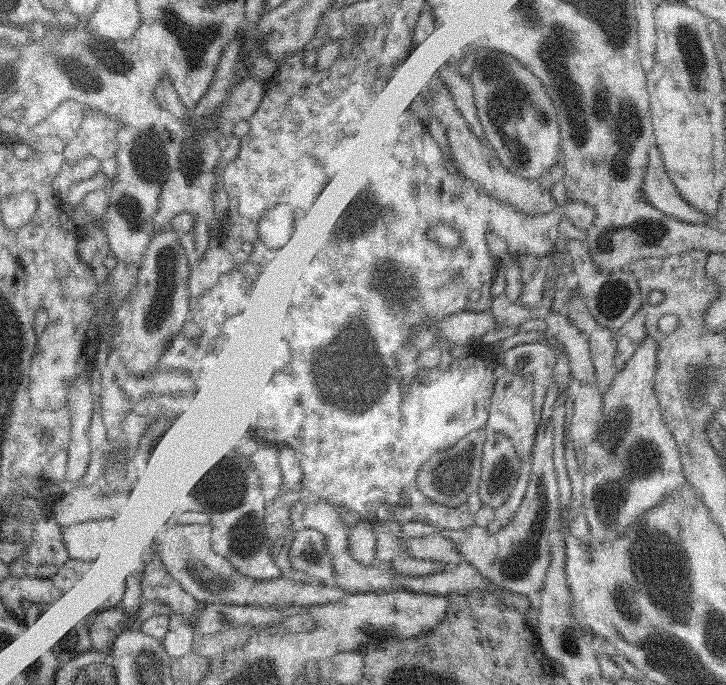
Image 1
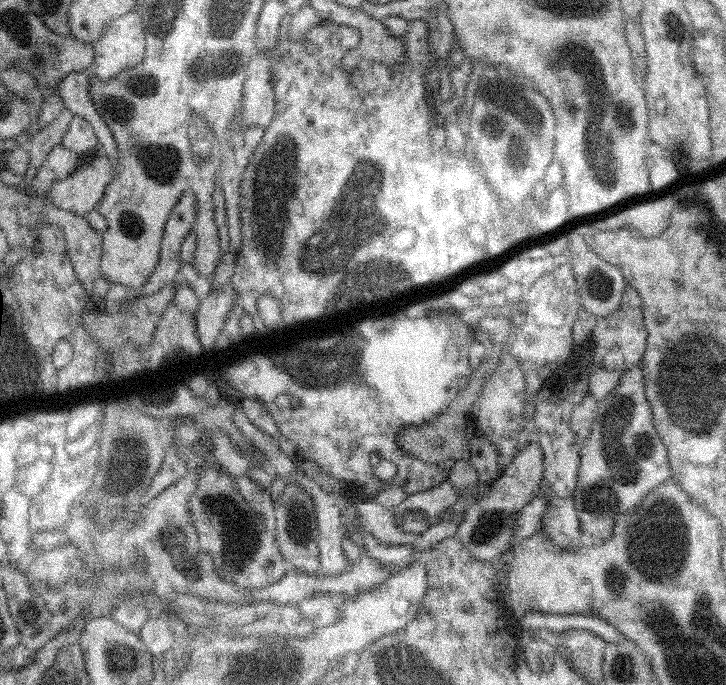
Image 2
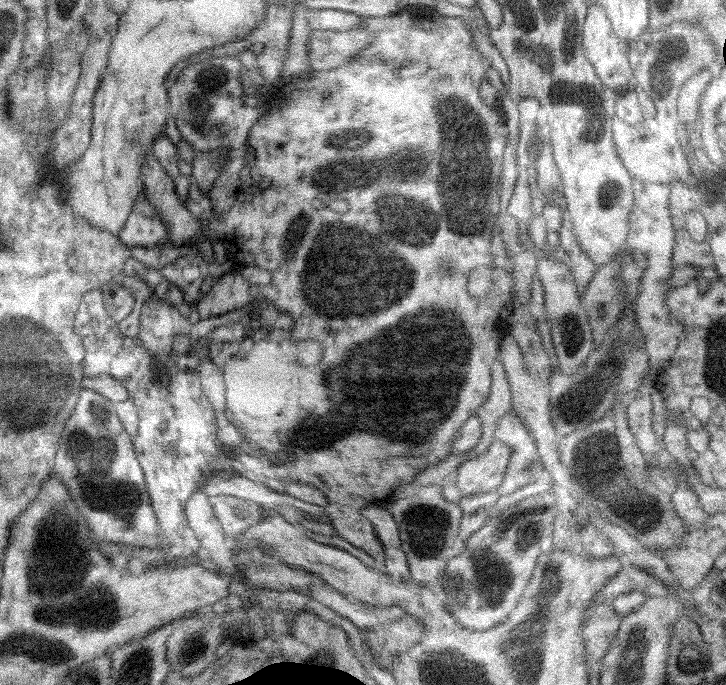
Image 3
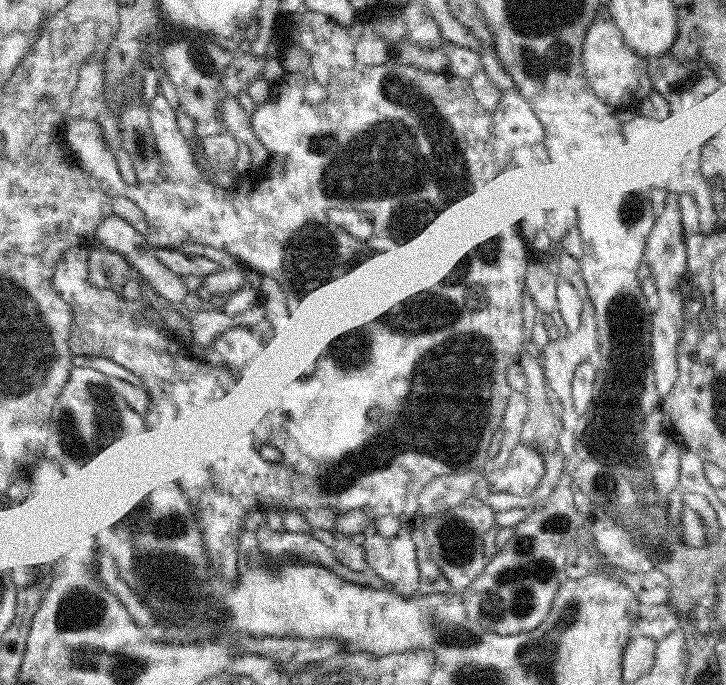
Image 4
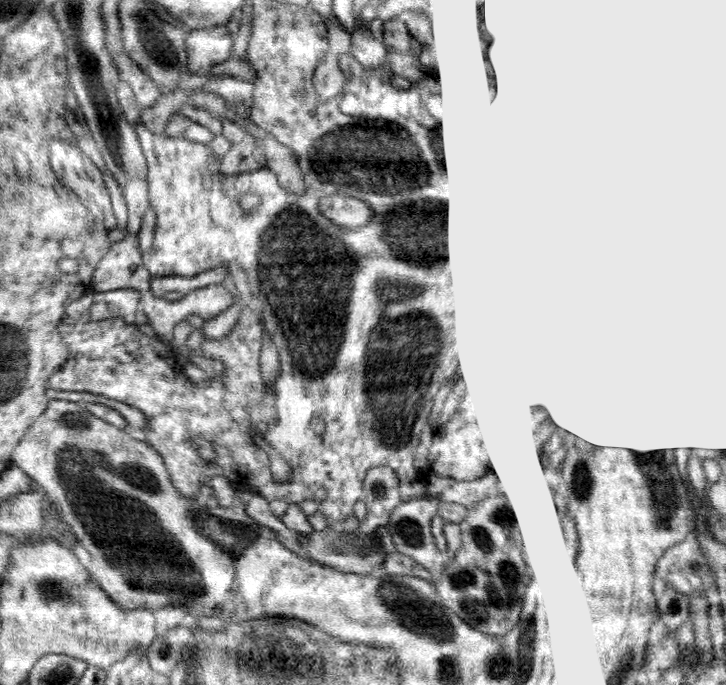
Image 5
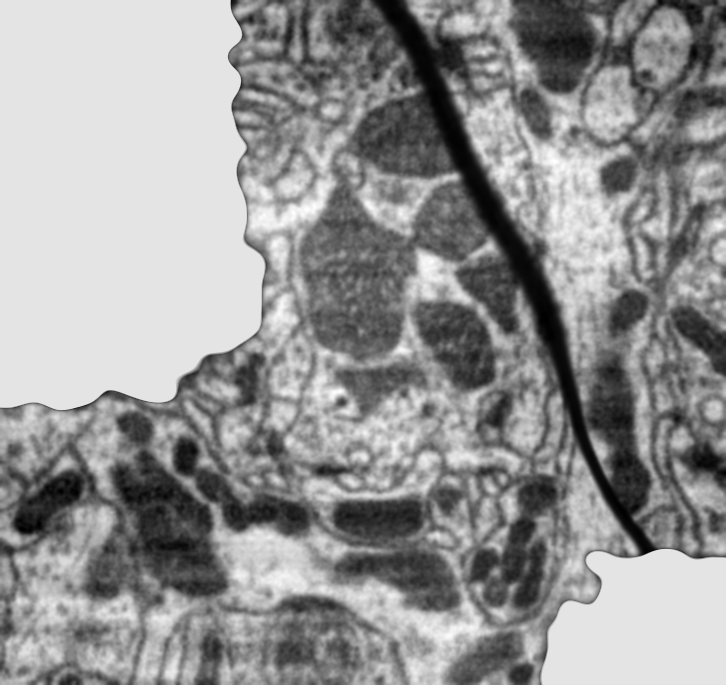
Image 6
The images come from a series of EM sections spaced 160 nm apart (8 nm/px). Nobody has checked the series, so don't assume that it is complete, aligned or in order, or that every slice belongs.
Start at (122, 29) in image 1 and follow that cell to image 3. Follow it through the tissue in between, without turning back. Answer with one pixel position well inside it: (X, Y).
(611, 59)

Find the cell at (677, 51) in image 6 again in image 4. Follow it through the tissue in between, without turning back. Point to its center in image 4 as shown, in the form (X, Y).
(649, 23)

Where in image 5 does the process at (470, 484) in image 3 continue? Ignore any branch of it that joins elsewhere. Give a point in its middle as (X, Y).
(462, 450)

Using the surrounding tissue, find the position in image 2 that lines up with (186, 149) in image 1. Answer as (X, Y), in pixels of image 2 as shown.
(205, 169)

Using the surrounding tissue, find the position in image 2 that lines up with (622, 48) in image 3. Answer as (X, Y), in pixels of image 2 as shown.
(88, 60)

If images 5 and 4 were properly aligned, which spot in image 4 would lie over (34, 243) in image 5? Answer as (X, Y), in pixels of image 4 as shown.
(28, 189)

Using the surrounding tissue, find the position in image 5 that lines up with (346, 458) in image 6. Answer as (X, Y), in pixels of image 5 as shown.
(315, 488)

